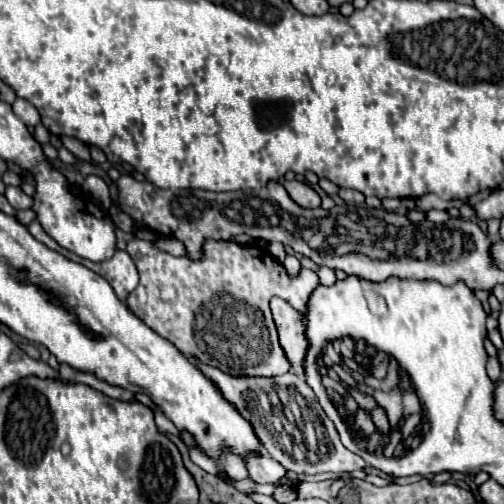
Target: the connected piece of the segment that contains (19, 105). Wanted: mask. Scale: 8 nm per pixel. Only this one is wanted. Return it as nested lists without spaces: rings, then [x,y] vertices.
[[[17,99],[17,101],[13,103],[13,111],[15,111],[15,115],[17,115],[27,127],[35,127],[35,125],[41,121],[37,109],[35,109],[29,101],[25,101],[25,99]]]

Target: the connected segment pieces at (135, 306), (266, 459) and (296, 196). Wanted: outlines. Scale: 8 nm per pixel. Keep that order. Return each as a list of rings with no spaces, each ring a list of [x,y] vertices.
[[[133,239],[127,243],[127,253],[133,257],[137,269],[139,269],[139,285],[137,289],[127,297],[127,307],[145,323],[149,325],[155,333],[159,333],[161,337],[169,339],[183,355],[195,359],[197,363],[205,363],[205,365],[211,365],[211,367],[217,367],[221,369],[223,373],[227,375],[233,375],[233,377],[277,377],[277,375],[283,375],[291,369],[291,361],[287,361],[287,355],[283,353],[283,347],[279,345],[279,335],[277,335],[277,329],[275,329],[275,323],[273,323],[273,317],[271,317],[271,311],[269,311],[269,299],[273,295],[279,295],[279,297],[287,297],[293,299],[293,305],[303,305],[309,297],[309,293],[319,285],[319,277],[315,271],[311,269],[303,269],[299,271],[297,277],[291,277],[283,265],[267,251],[267,249],[261,249],[257,245],[239,245],[239,243],[231,243],[231,241],[205,241],[203,243],[203,259],[199,261],[191,261],[189,257],[173,257],[161,249],[157,249],[153,243],[149,241],[141,241],[141,239]]]
[[[261,453],[247,455],[247,469],[255,483],[279,483],[287,475],[287,469],[283,469],[283,465],[279,465],[273,457]]]
[[[297,179],[285,181],[283,185],[285,185],[287,193],[291,195],[291,199],[293,199],[297,205],[301,205],[301,207],[305,207],[305,209],[313,209],[313,207],[319,207],[319,205],[321,205],[319,195],[317,195],[309,185],[305,185],[305,183],[297,181]]]

